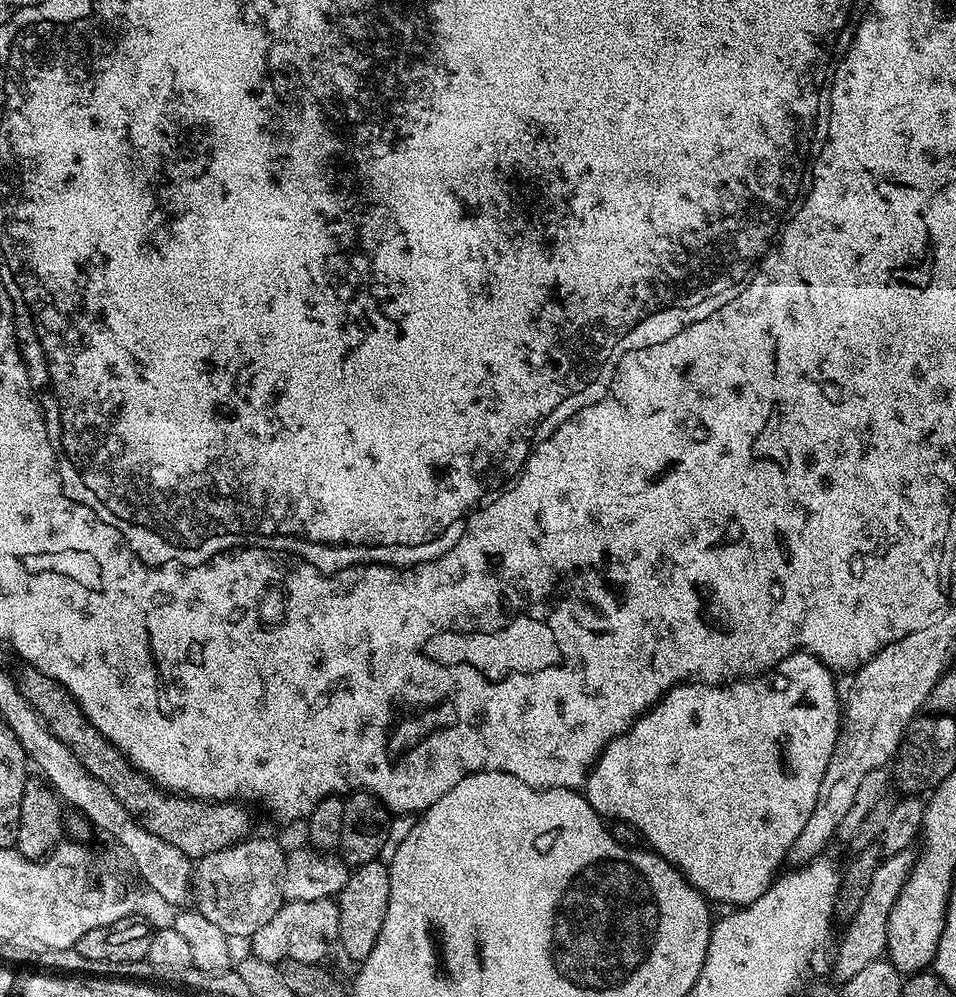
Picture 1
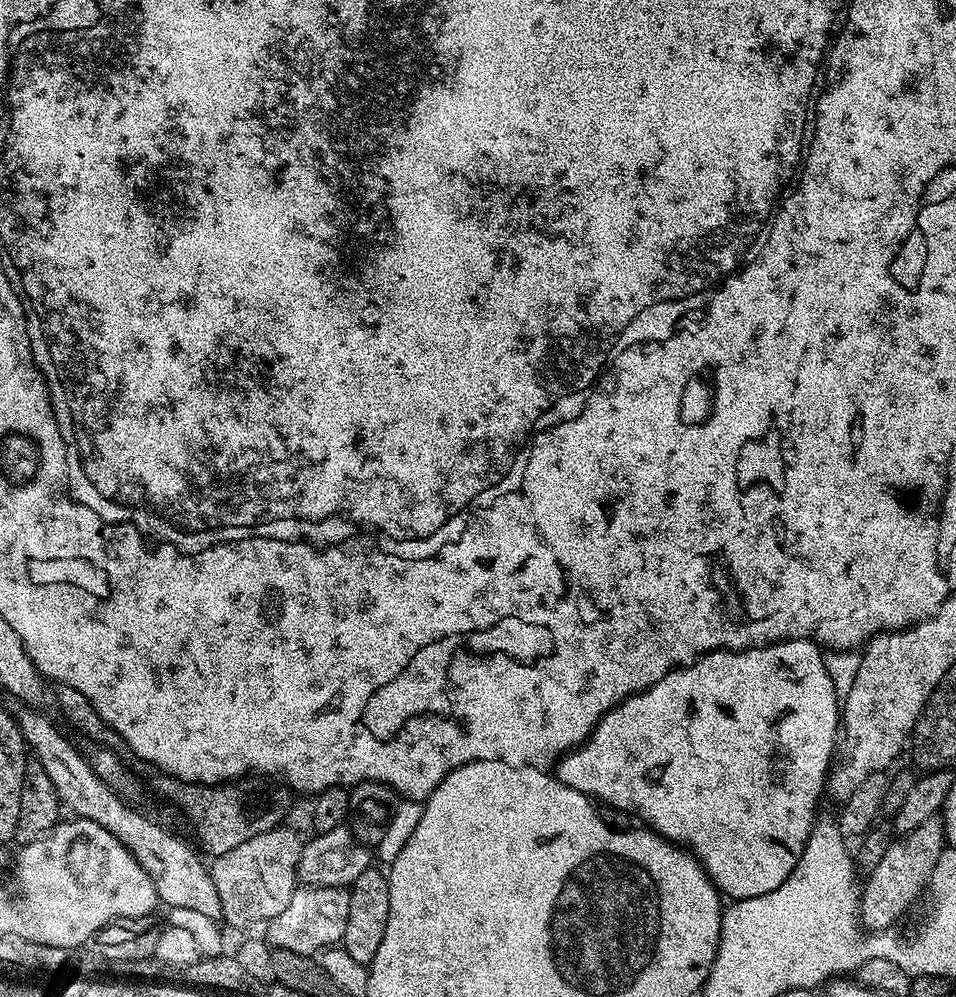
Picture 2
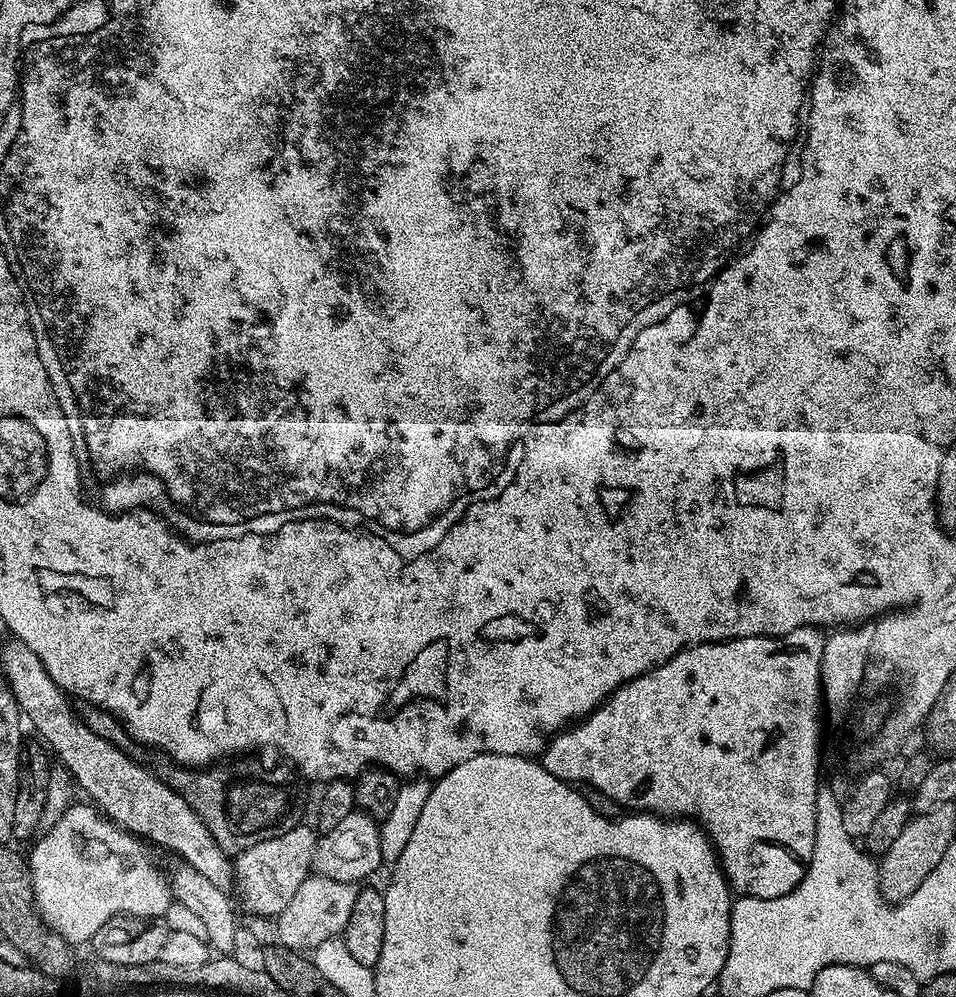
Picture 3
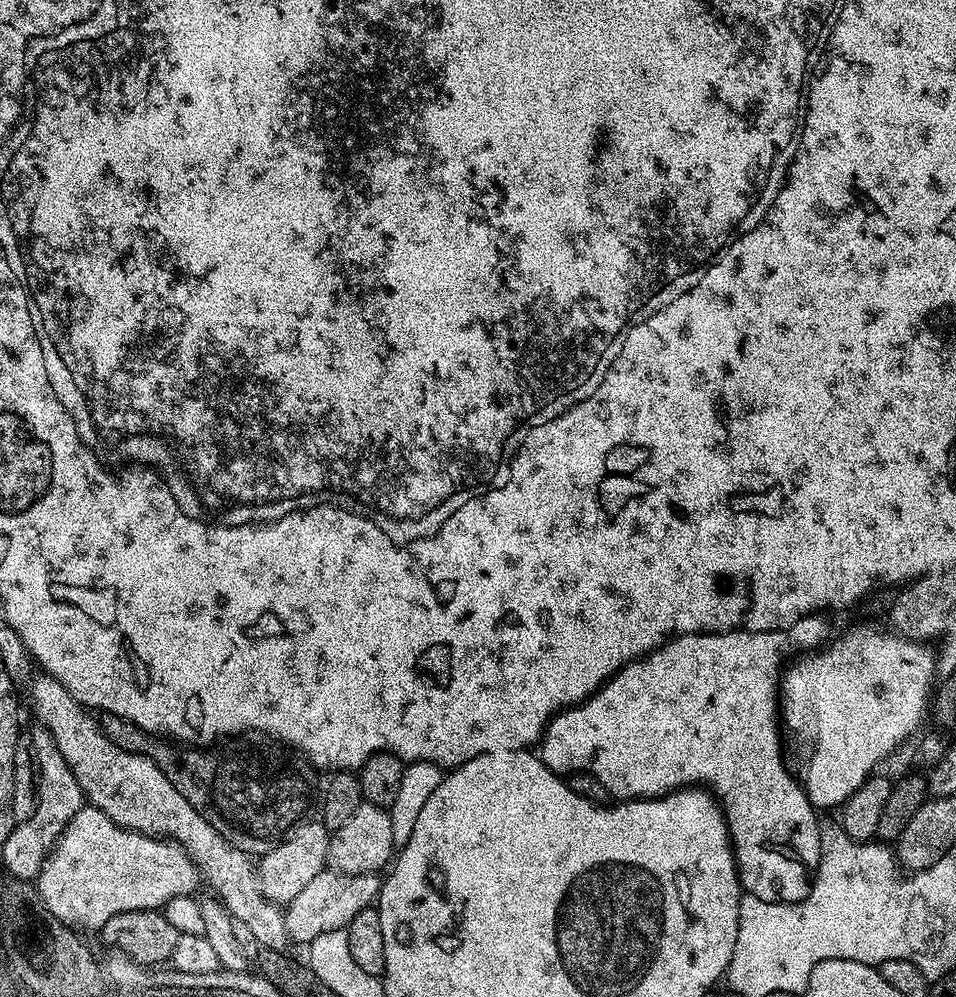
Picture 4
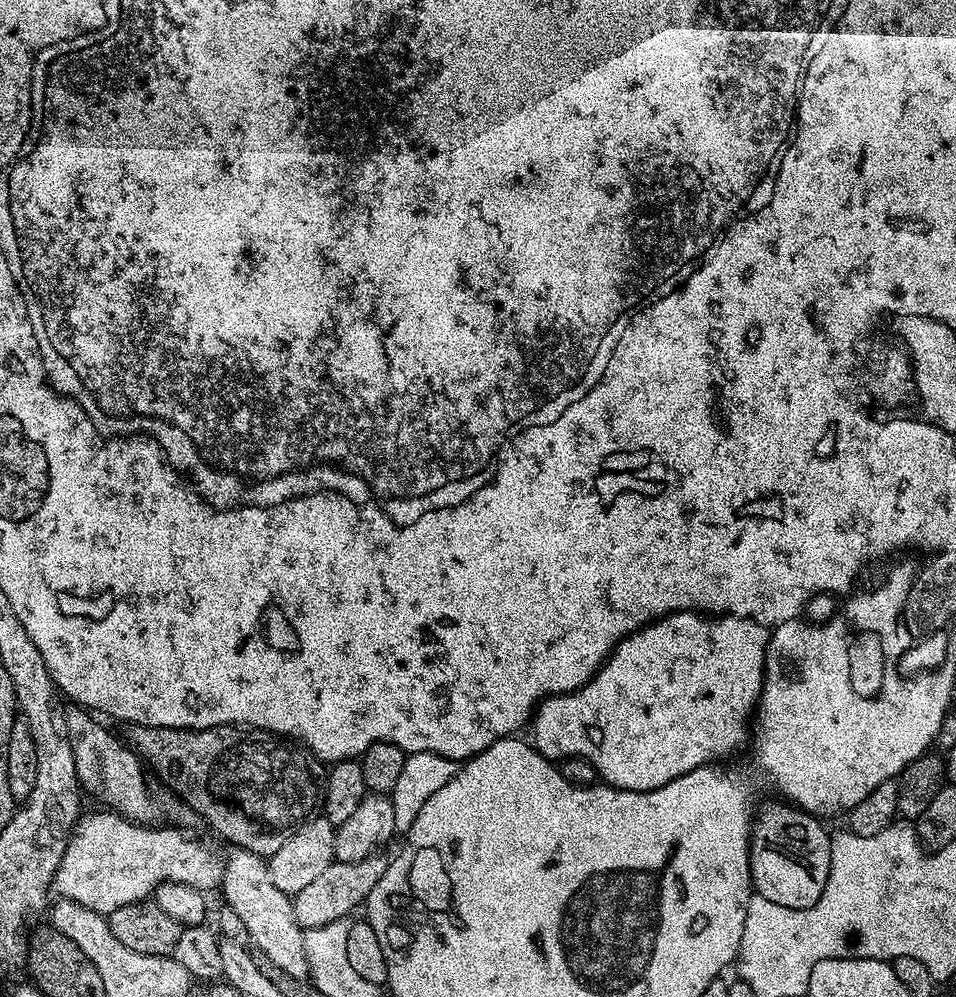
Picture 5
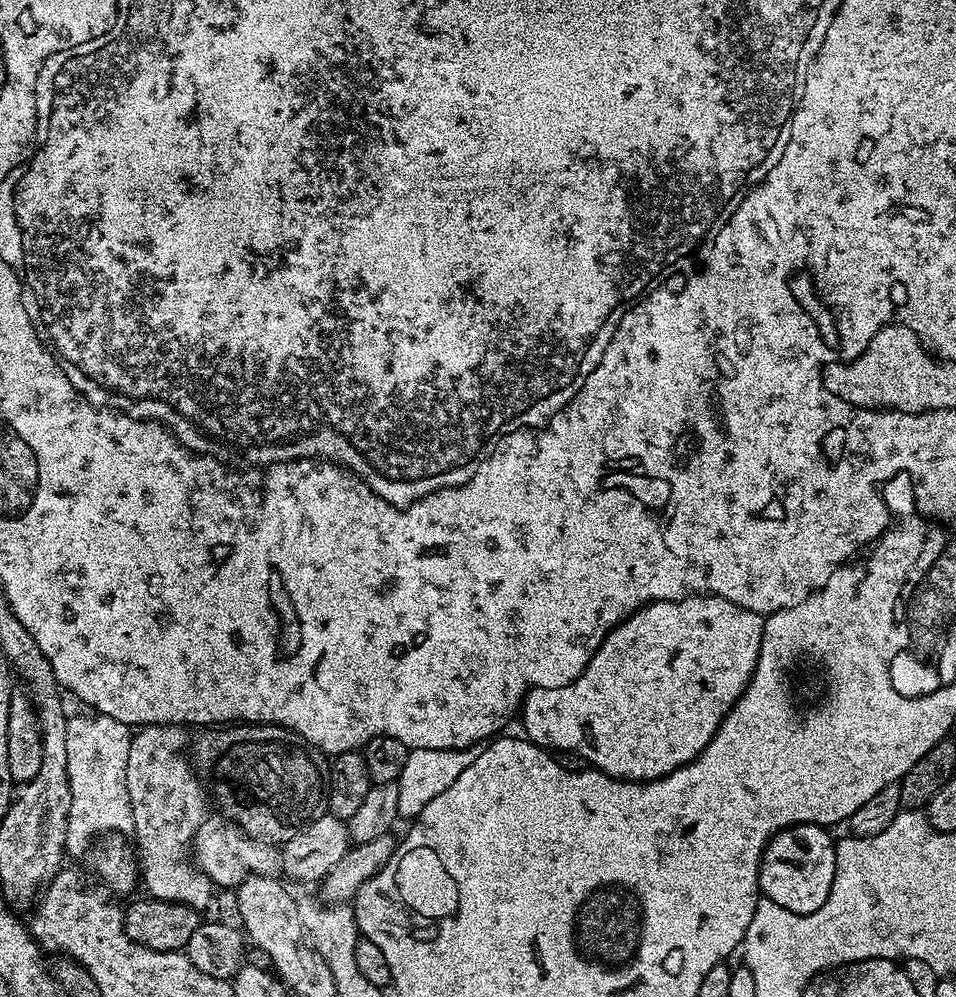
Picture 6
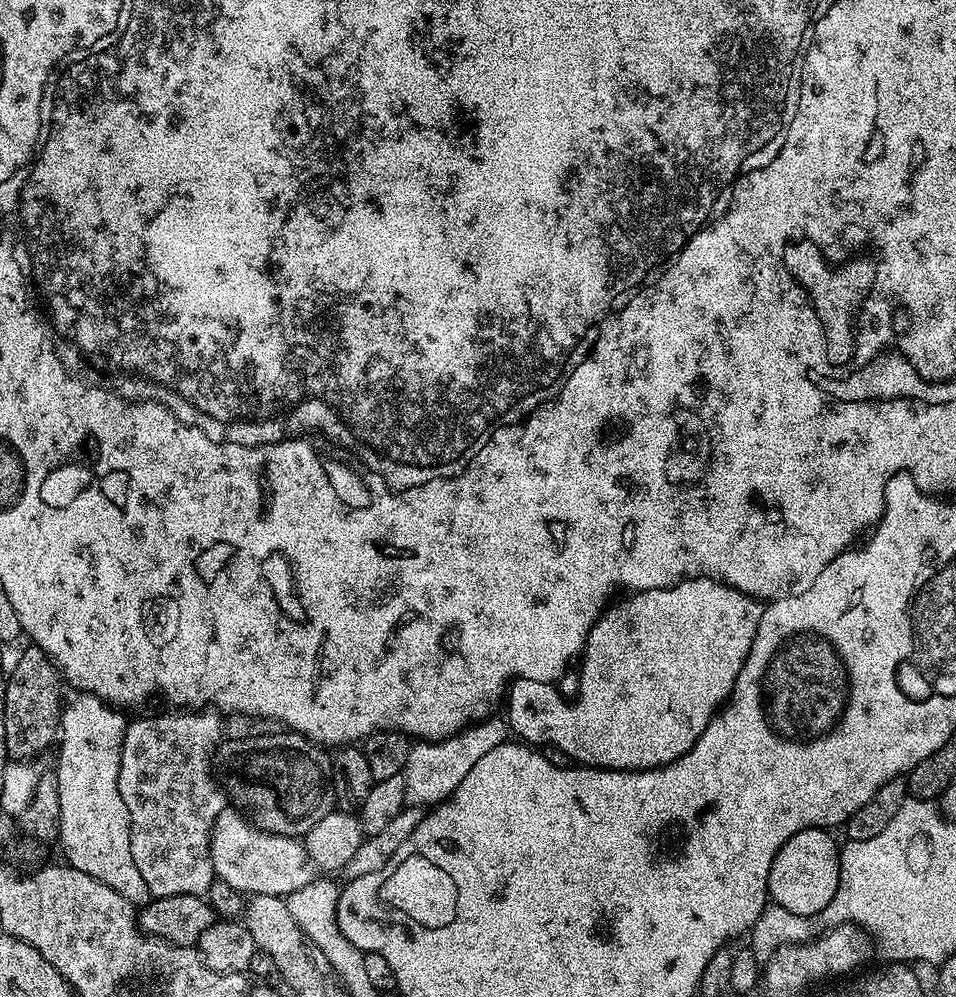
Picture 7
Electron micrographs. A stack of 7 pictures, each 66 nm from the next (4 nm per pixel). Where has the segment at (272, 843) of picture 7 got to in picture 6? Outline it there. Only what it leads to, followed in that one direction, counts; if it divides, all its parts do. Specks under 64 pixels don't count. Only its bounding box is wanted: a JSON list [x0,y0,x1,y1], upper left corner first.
[194,814,278,889]

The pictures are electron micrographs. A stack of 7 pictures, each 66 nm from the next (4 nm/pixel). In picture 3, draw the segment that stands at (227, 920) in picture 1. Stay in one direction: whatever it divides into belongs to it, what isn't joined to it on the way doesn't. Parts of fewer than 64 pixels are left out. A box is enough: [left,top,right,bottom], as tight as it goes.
[234,827,318,918]

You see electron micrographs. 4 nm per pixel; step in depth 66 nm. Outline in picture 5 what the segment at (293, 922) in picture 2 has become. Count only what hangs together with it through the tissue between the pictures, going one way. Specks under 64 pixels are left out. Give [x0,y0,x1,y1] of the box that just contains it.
[292,854,389,930]

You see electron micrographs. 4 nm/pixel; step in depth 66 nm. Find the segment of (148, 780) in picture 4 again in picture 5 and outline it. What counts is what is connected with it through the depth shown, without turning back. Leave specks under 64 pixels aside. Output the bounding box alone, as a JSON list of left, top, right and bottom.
[62,706,310,981]

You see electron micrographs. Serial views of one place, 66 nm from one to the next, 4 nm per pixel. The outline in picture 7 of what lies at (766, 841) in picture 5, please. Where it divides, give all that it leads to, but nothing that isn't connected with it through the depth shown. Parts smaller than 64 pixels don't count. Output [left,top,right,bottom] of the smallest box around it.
[768,828,840,917]

